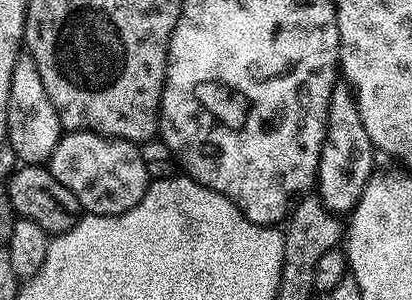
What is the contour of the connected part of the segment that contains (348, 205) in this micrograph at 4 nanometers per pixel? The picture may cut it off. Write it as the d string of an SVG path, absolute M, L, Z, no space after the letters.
M335 83L329 99L325 137L315 181L316 195L332 212L352 213L366 181L372 175L373 155L375 155L375 149L371 138L367 138L367 130L363 130L363 118L359 118L357 98L353 94L353 89L348 83Z

